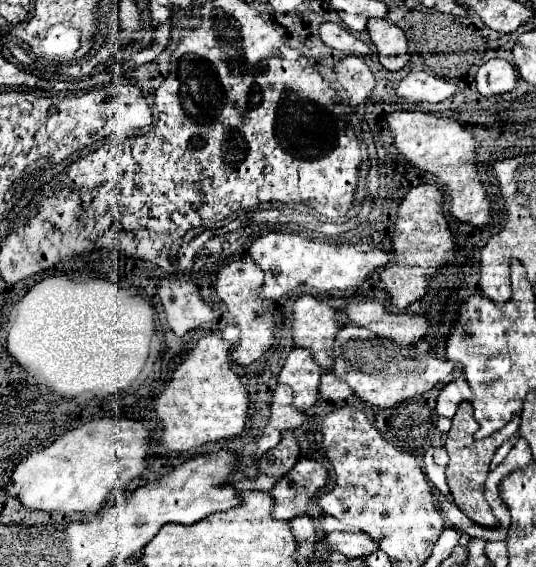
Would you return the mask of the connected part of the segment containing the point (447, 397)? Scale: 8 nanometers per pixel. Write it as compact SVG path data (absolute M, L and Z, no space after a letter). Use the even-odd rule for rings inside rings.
M458 378L442 388L438 402L436 402L436 410L440 416L452 418L460 406L460 402L472 402L472 400L474 400L474 394L472 394L468 382L464 378Z

